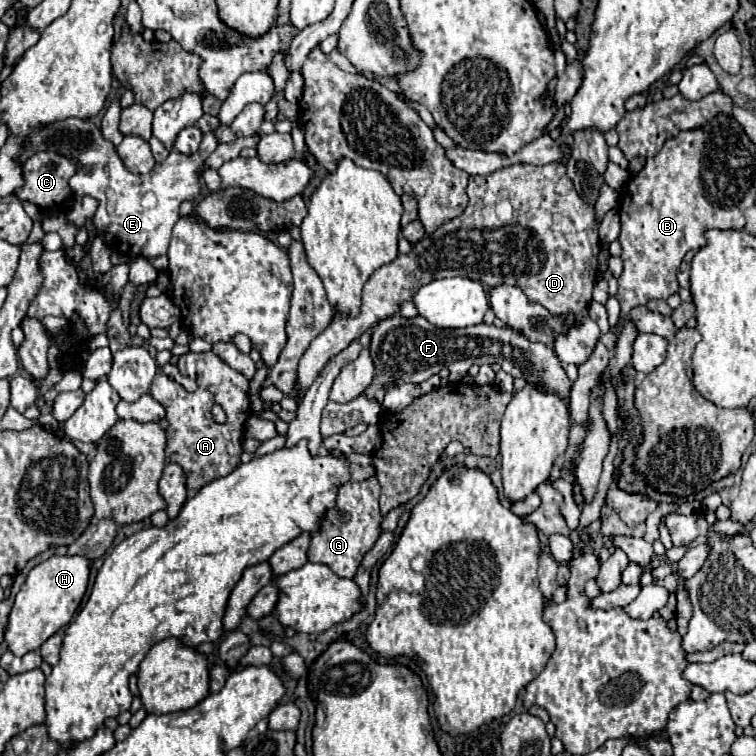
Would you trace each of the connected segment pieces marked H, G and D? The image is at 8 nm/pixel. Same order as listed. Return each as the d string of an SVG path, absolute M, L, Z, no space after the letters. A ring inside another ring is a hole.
M52 555L46 561L38 563L26 577L22 589L14 599L14 607L8 617L8 627L4 641L8 649L22 657L28 651L38 649L48 637L58 629L70 623L72 615L82 603L82 597L88 587L90 561L84 555Z
M370 477L360 483L346 483L338 489L336 507L326 513L322 519L320 533L316 533L308 547L308 561L328 565L336 575L352 579L360 567L364 555L374 547L376 539L382 535L382 519L380 513L380 483L376 477Z
M514 163L514 167L502 167L502 171L494 171L494 175L472 175L468 179L468 197L470 203L466 211L446 221L432 235L424 235L418 243L412 245L408 255L398 255L392 263L374 271L370 281L362 293L362 307L356 317L338 315L306 349L298 365L298 387L308 389L328 359L342 353L354 339L362 333L378 325L380 321L394 317L400 313L400 305L414 299L414 291L418 287L430 283L440 277L468 277L474 281L484 281L488 287L496 287L502 283L510 283L520 287L530 303L540 303L552 315L584 315L588 303L592 301L592 287L598 279L598 253L600 253L600 237L594 205L588 205L576 191L570 177L566 177L564 163L548 163L548 165L530 165L530 163Z

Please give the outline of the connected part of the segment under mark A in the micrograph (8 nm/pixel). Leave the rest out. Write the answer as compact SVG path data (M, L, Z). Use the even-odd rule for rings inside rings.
M212 351L182 355L180 371L196 379L198 389L194 393L188 393L180 383L158 371L150 385L150 395L164 405L166 419L170 423L166 429L166 459L170 463L178 463L184 469L188 495L194 495L202 485L216 477L228 475L240 463L244 423L250 417L252 409L248 397L248 379L222 363L222 359L218 359L218 355L214 355ZM214 403L218 403L226 411L226 425L218 425L212 421L210 409Z

